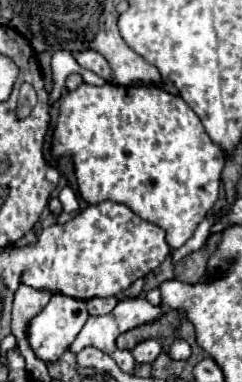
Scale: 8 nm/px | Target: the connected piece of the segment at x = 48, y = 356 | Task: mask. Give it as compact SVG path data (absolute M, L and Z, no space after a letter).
M55 294L51 302L29 322L29 344L35 352L35 356L43 362L57 362L61 354L73 344L75 336L83 328L85 320L89 318L87 314L87 304L77 298L67 298L65 294Z

